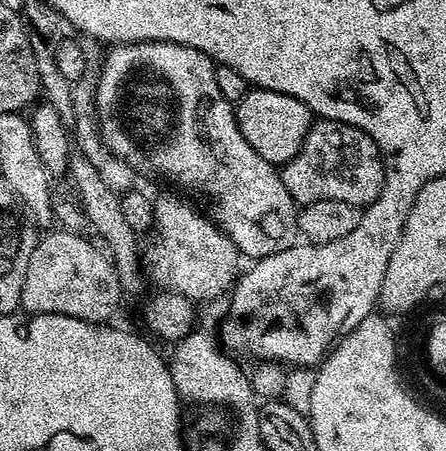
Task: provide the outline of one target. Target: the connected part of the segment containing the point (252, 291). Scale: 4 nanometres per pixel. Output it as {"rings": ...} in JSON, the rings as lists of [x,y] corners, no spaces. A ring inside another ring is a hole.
{"rings":[[[363,221],[352,229],[352,233],[340,237],[340,241],[312,243],[302,247],[291,245],[267,259],[257,260],[251,266],[254,268],[242,280],[237,280],[238,288],[230,299],[230,312],[222,323],[221,346],[231,356],[243,355],[253,361],[273,361],[283,365],[294,363],[290,365],[298,369],[310,369],[321,364],[331,344],[343,333],[356,329],[356,325],[360,325],[360,321],[364,321],[375,310],[386,266],[401,232],[401,224],[396,221]]]}

